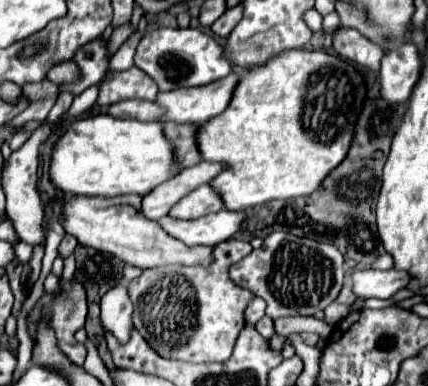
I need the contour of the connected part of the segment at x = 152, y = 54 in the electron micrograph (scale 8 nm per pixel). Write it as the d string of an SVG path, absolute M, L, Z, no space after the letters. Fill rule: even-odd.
M156 28L146 34L134 56L134 64L144 70L150 78L156 80L162 92L186 88L186 86L204 86L232 72L230 64L220 58L220 42L196 28Z

